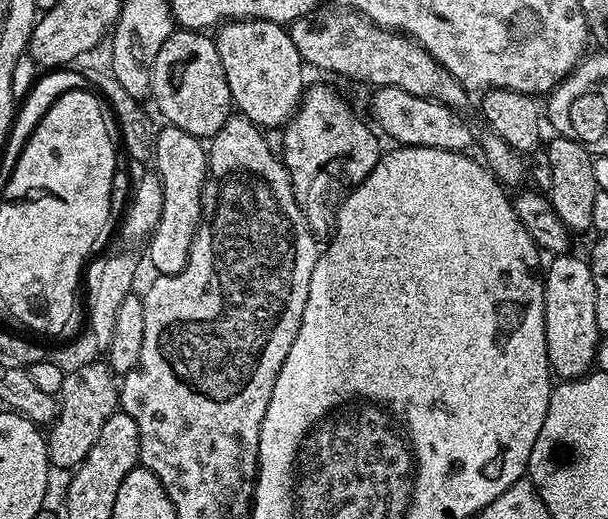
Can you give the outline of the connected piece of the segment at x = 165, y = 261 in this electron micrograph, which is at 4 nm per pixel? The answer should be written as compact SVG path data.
M165 124L163 128L157 132L154 154L154 169L160 175L164 192L162 219L158 219L152 236L146 241L148 257L156 268L155 272L160 275L177 273L182 271L182 267L186 267L190 243L194 239L196 228L200 226L200 195L204 192L204 180L208 178L208 155L201 138L191 137L189 133L173 125Z

